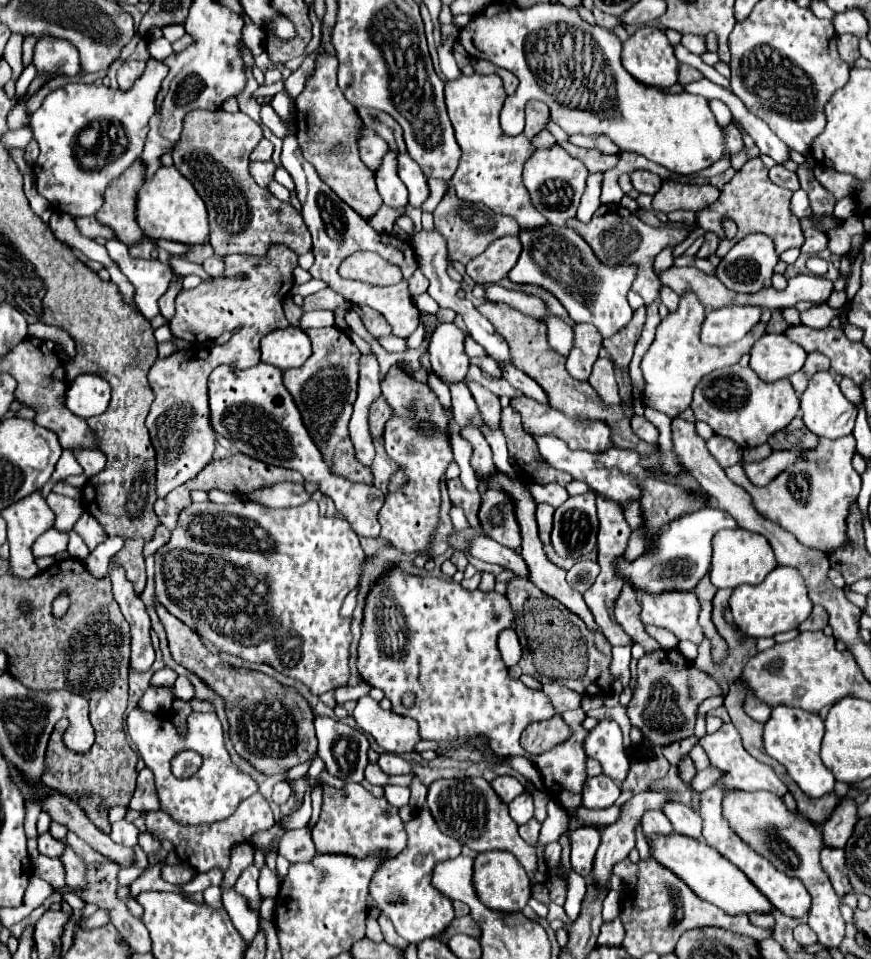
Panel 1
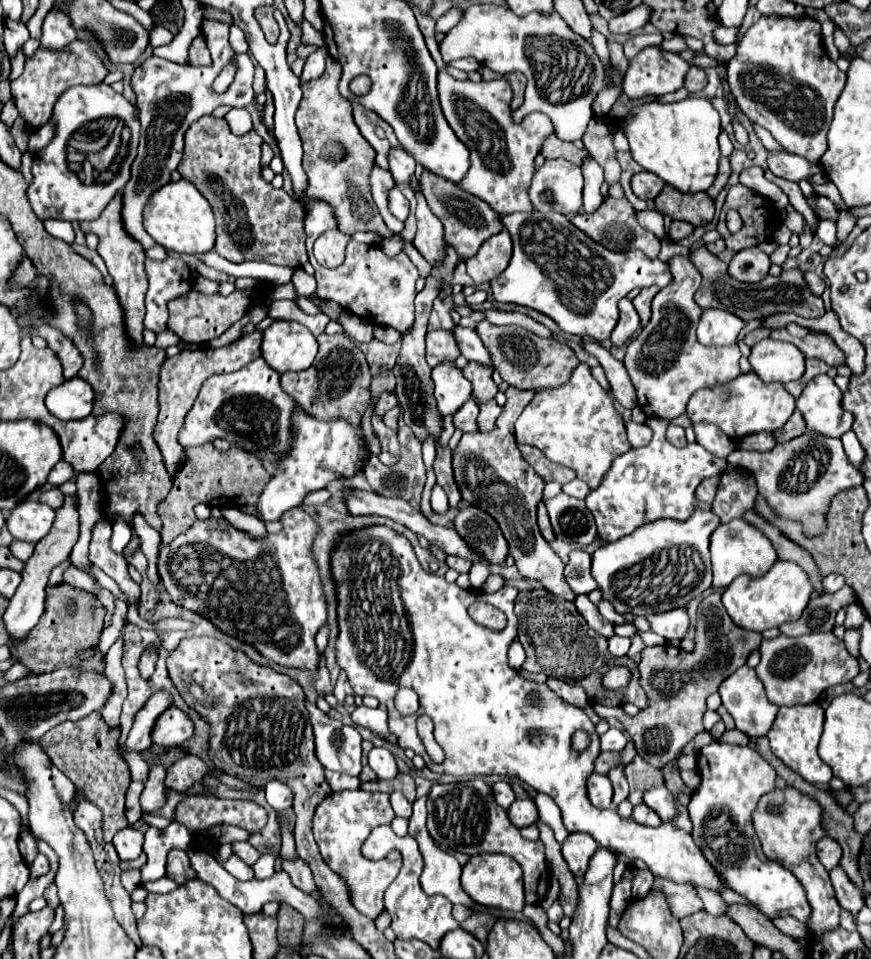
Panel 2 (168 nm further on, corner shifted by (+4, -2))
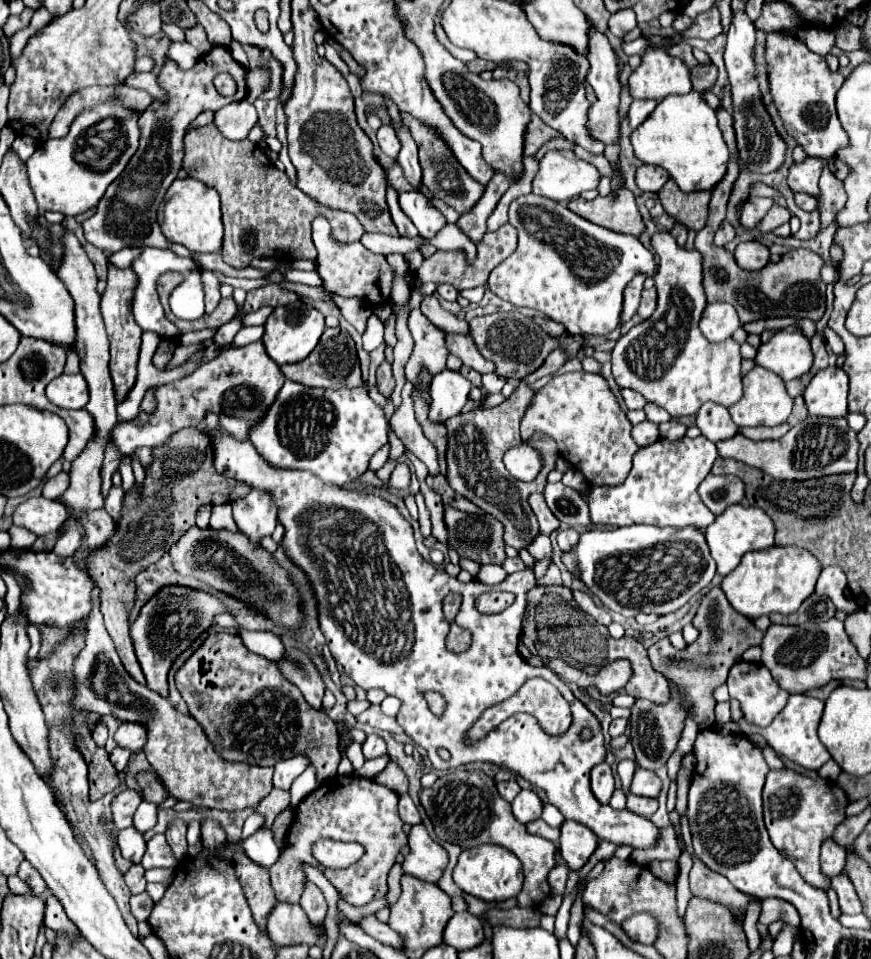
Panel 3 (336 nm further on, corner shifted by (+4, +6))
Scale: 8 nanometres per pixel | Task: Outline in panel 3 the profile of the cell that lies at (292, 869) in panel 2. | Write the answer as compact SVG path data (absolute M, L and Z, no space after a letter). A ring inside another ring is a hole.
M305 882L305 890L303 890L299 904L305 910L305 914L309 916L311 924L317 924L317 926L323 924L325 914L327 914L327 904L325 904L321 890L313 882Z

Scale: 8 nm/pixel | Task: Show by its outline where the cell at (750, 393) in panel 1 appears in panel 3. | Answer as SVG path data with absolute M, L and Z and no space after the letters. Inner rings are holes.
M755 366L749 374L743 376L743 398L729 408L729 414L739 428L743 428L743 426L777 426L777 424L787 422L791 408L793 408L793 398L787 394L785 382L777 374L773 374L761 366Z

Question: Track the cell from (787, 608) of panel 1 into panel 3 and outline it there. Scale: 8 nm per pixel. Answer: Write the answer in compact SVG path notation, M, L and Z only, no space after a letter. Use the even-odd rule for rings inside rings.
M773 546L761 552L747 552L741 564L723 578L721 588L729 604L739 614L755 620L759 616L769 616L773 612L795 612L803 604L803 600L813 594L819 572L821 566L811 552L801 550L797 546Z

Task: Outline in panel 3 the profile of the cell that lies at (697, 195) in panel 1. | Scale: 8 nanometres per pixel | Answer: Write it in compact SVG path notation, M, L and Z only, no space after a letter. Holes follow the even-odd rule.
M667 180L657 196L665 212L689 230L701 230L705 226L711 192L683 192L673 180Z

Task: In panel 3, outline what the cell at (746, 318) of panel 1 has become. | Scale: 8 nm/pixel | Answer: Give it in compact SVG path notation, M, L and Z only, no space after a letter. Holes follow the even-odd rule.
M727 302L707 304L701 316L701 332L709 342L723 342L739 328L739 316Z

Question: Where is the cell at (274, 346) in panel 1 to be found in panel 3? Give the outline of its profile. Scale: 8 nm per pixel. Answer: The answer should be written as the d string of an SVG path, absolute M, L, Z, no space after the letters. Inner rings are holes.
M295 302L289 306L279 306L271 312L271 316L265 322L265 334L263 334L263 344L267 348L267 354L279 364L291 364L291 362L301 362L303 358L307 358L311 354L311 350L317 346L323 330L325 330L325 322L323 322L323 314L317 312L309 302Z

